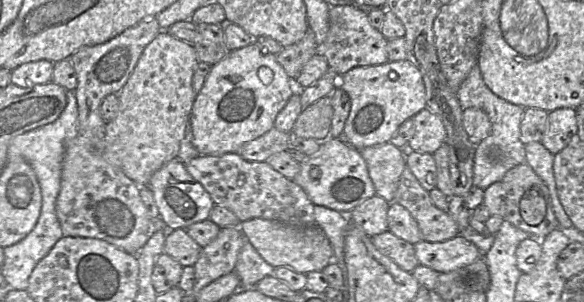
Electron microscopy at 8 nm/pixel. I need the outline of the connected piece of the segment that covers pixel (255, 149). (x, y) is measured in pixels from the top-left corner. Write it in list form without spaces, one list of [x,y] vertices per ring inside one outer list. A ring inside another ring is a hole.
[[[273,127],[260,137],[246,143],[238,154],[248,161],[266,161],[276,153],[296,150],[291,148],[291,137],[292,133]]]

